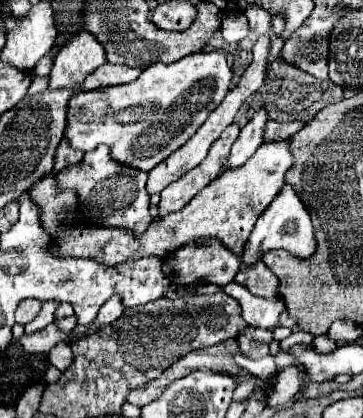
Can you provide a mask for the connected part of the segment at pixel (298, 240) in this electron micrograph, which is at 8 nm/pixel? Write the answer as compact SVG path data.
M284 186L284 190L272 200L268 210L258 218L258 222L256 222L248 242L246 242L242 262L244 264L254 264L254 262L258 262L258 258L262 254L266 254L268 250L274 250L274 248L284 248L290 254L294 254L296 258L308 258L316 250L310 216L306 212L304 204L300 202L298 194L294 194L294 190L290 186Z

